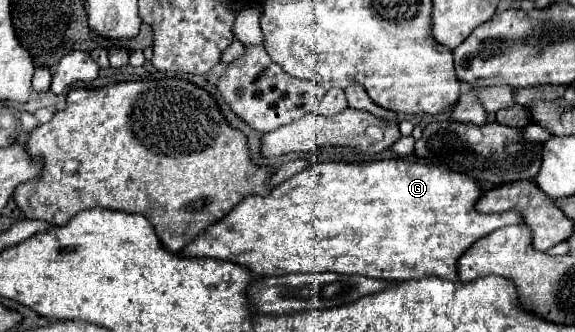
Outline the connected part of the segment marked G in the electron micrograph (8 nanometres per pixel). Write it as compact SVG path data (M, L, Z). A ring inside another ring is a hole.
M404 158L370 162L328 160L282 182L270 196L246 196L222 222L206 228L180 254L230 260L264 278L292 272L338 272L398 282L430 274L434 278L458 282L458 258L474 242L498 228L522 222L522 214L516 210L500 214L478 212L474 206L480 196L482 190L476 180L434 164Z

